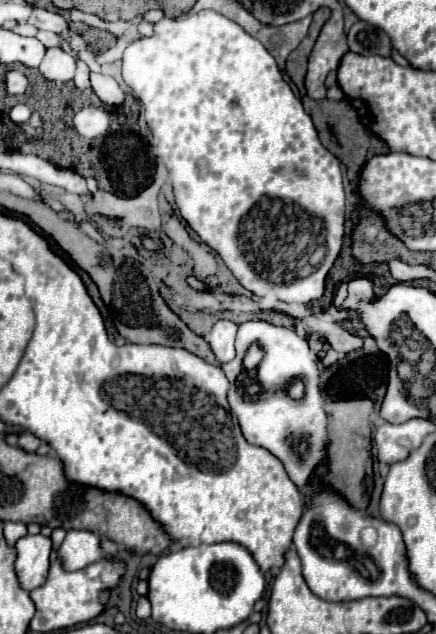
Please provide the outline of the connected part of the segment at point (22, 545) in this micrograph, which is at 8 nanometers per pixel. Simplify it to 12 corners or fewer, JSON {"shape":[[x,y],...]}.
{"shape":[[52,539],[16,541],[16,573],[26,591],[46,581]]}

